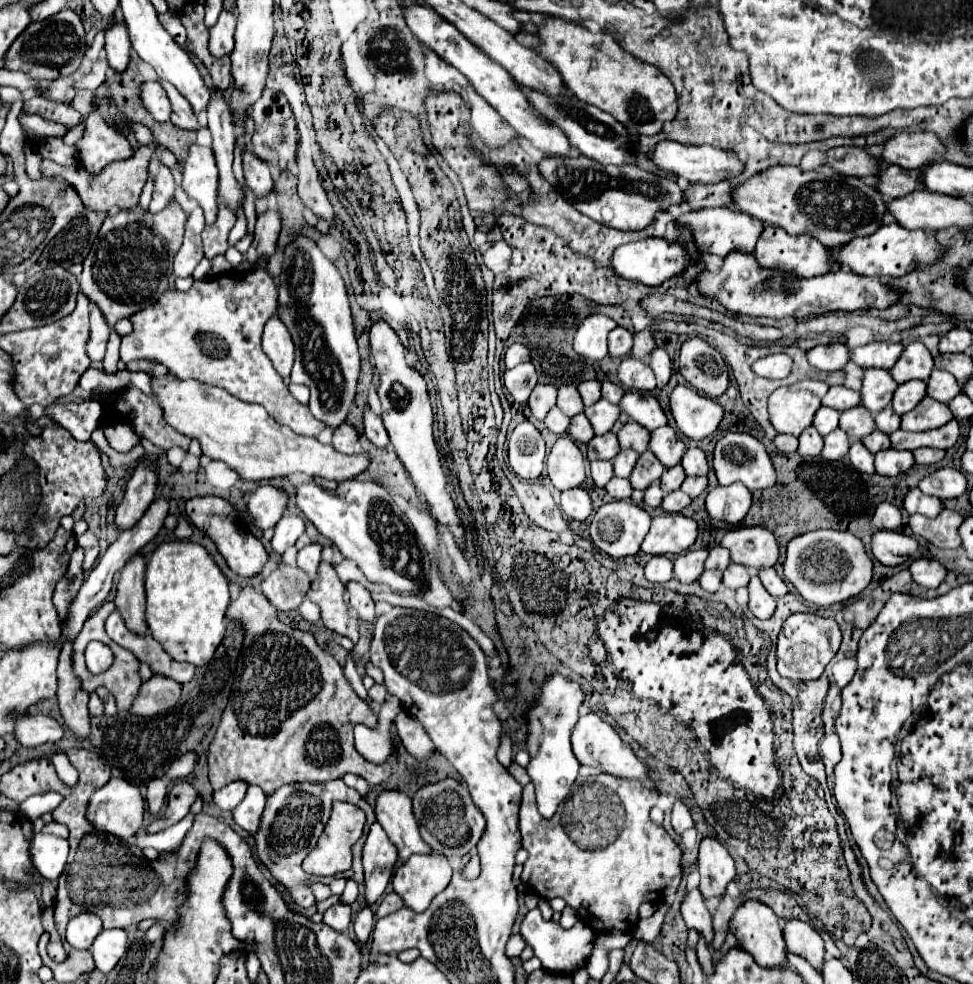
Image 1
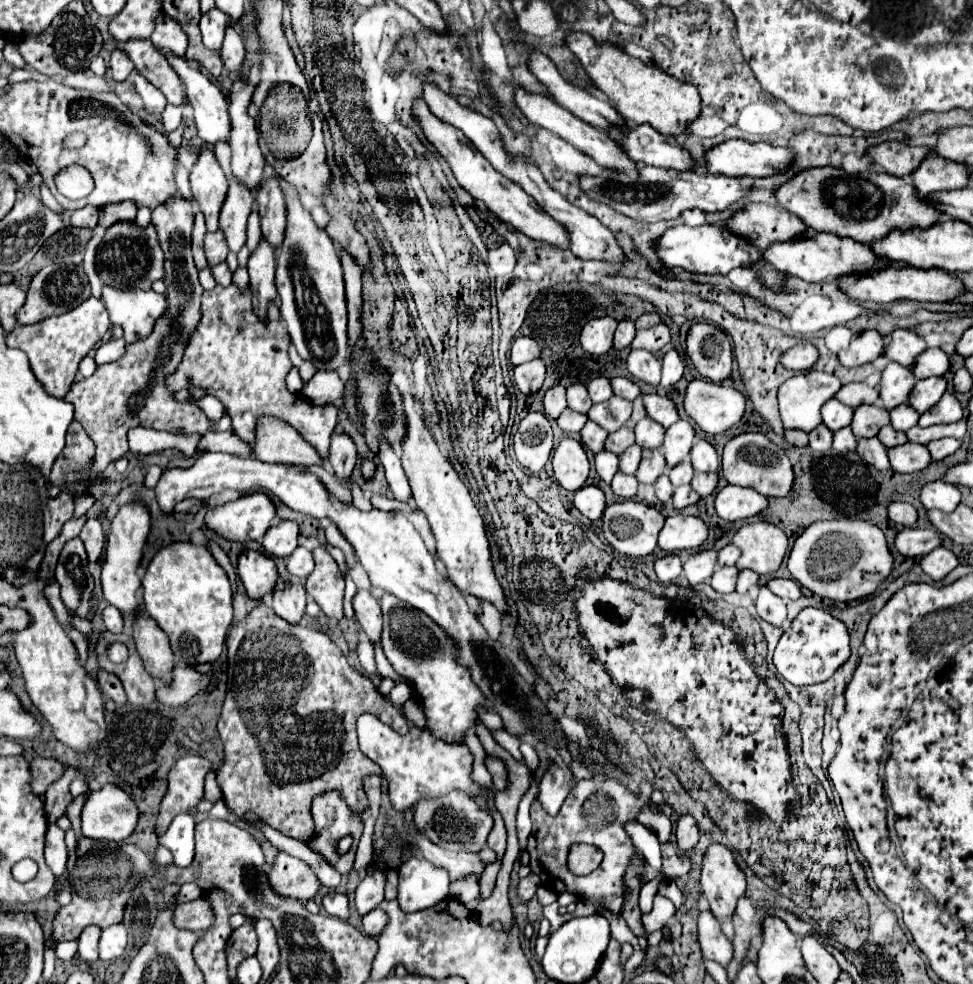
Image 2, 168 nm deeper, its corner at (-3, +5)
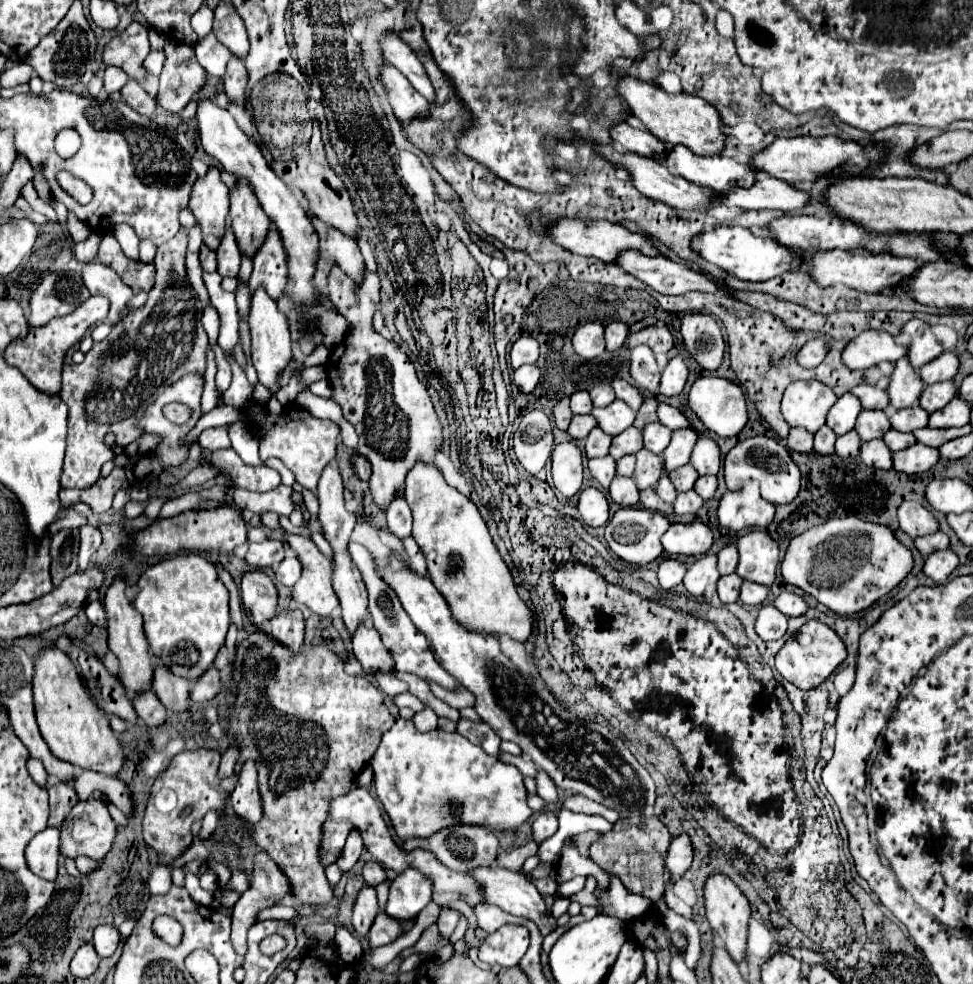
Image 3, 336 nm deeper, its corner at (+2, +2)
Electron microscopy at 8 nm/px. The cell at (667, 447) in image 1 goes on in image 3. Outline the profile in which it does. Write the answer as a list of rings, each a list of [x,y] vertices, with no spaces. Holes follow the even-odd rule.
[[[693,429],[673,431],[673,439],[671,439],[669,447],[663,453],[667,473],[689,463],[689,457],[691,457],[691,451],[693,451],[697,439],[699,439],[699,435]]]

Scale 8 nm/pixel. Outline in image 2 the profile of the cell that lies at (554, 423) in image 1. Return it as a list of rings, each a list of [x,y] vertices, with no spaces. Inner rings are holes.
[[[566,408],[566,410],[558,416],[556,422],[558,422],[558,426],[560,426],[564,432],[568,432],[568,434],[576,434],[576,432],[582,430],[582,426],[584,426],[586,420],[588,420],[586,414],[578,414],[578,412]]]

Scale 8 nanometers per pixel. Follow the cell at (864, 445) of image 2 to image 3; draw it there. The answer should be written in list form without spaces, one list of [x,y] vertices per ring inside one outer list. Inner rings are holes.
[[[883,439],[863,443],[861,445],[861,461],[865,465],[871,465],[877,469],[893,469],[893,453],[883,443]]]

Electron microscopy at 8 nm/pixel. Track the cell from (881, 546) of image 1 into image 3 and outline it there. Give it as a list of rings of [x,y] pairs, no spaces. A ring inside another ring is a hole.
[[[941,531],[933,533],[933,535],[925,535],[921,539],[915,539],[915,547],[921,551],[923,557],[931,555],[933,551],[939,551],[939,549],[949,549],[949,537]]]

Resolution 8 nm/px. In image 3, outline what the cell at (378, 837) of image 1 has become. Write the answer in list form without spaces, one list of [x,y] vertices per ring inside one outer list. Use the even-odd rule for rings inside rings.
[[[363,887],[357,895],[355,905],[353,905],[353,929],[359,937],[367,937],[377,913],[379,913],[379,905],[377,905],[375,889]]]

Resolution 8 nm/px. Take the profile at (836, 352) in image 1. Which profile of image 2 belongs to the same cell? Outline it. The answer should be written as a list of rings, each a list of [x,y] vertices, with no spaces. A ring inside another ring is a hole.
[[[868,330],[868,332],[856,334],[850,340],[850,348],[838,352],[838,360],[842,366],[854,368],[854,366],[862,366],[862,364],[872,362],[874,358],[880,356],[882,350],[884,350],[882,336],[876,330]]]

